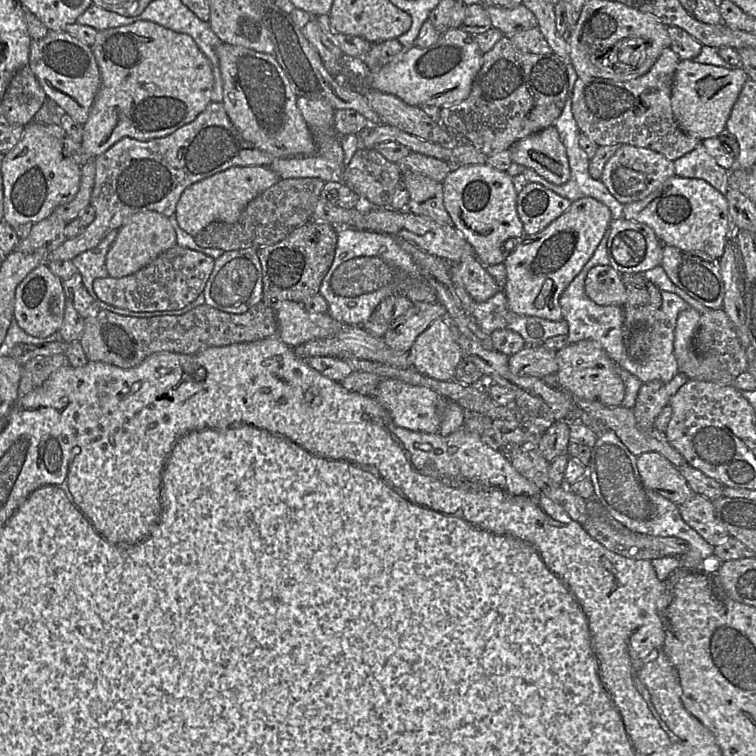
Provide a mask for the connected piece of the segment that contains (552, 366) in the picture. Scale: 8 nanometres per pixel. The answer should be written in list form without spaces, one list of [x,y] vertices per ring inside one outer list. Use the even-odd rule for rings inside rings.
[[[543,345],[527,346],[509,357],[509,367],[516,375],[542,379],[547,375],[556,374],[558,370],[557,352]]]

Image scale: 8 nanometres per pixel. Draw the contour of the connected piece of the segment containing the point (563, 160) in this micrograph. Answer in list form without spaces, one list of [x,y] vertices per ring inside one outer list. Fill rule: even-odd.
[[[553,125],[517,141],[509,150],[512,162],[534,170],[553,184],[564,184],[570,178],[566,149]]]

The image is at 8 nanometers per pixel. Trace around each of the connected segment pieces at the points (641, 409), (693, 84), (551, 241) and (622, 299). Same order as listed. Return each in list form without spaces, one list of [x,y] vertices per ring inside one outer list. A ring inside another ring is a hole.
[[[657,380],[642,384],[632,408],[639,430],[654,427],[656,417],[669,404],[670,398],[667,384]]]
[[[681,60],[674,75],[671,107],[679,127],[688,135],[704,140],[717,137],[726,128],[732,108],[749,79],[741,66],[732,68]]]
[[[584,197],[571,206],[543,231],[521,237],[504,261],[507,277],[502,288],[509,308],[521,315],[550,321],[563,320],[559,298],[594,254],[613,220],[602,202]]]
[[[610,265],[595,266],[585,279],[585,293],[598,305],[622,307],[627,300],[622,277]]]

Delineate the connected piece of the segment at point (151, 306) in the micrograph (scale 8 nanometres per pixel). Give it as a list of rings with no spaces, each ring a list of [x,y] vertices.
[[[175,245],[132,275],[94,280],[93,290],[103,302],[133,312],[180,310],[203,293],[214,265],[215,259],[212,257]]]

